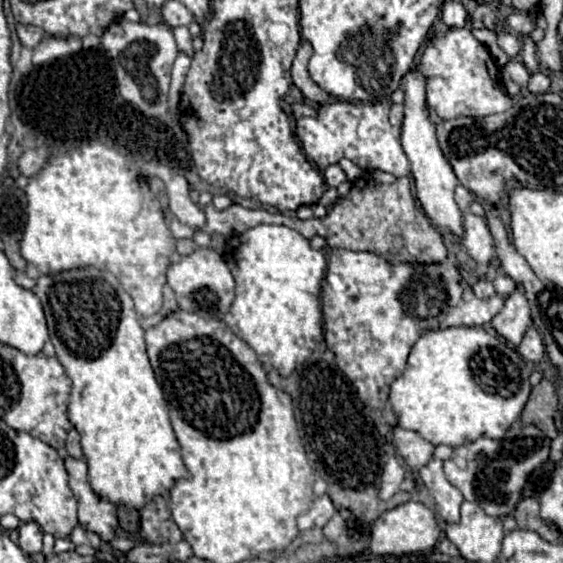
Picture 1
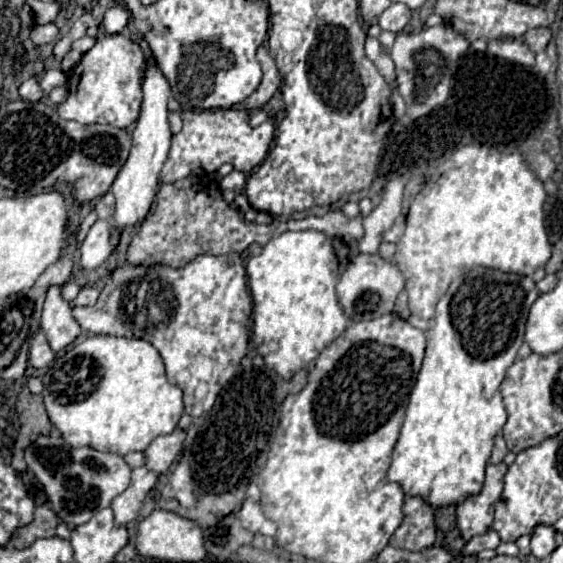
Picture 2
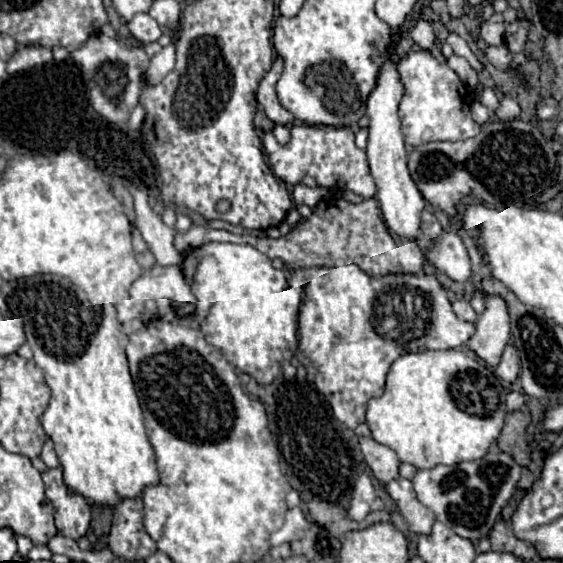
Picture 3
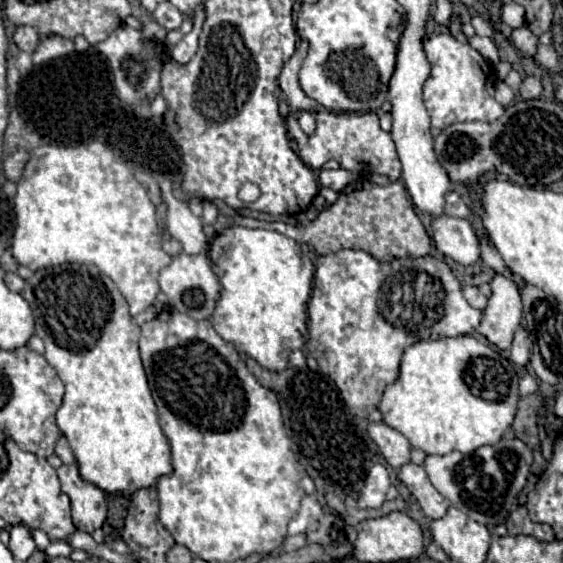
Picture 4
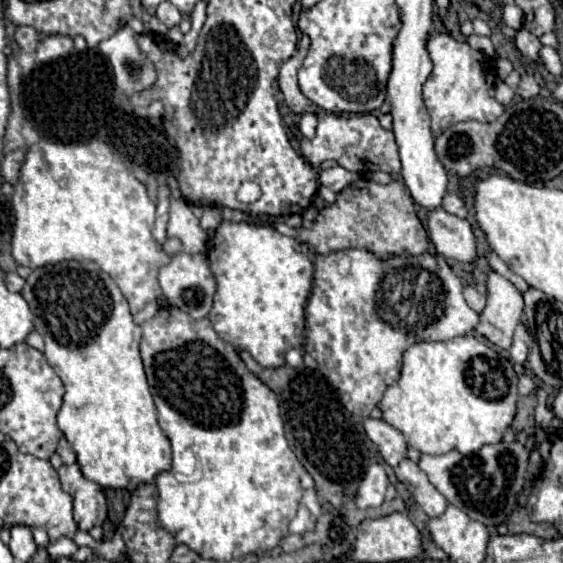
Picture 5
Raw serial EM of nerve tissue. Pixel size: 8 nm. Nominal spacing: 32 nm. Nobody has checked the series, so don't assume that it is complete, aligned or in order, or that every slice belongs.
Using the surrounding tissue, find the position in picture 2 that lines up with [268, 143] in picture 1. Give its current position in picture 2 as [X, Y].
[301, 149]

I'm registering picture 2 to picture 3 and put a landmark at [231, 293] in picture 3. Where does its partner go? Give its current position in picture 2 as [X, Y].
[302, 280]

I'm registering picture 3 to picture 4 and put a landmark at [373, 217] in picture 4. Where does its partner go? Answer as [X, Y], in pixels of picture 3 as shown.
[346, 233]

